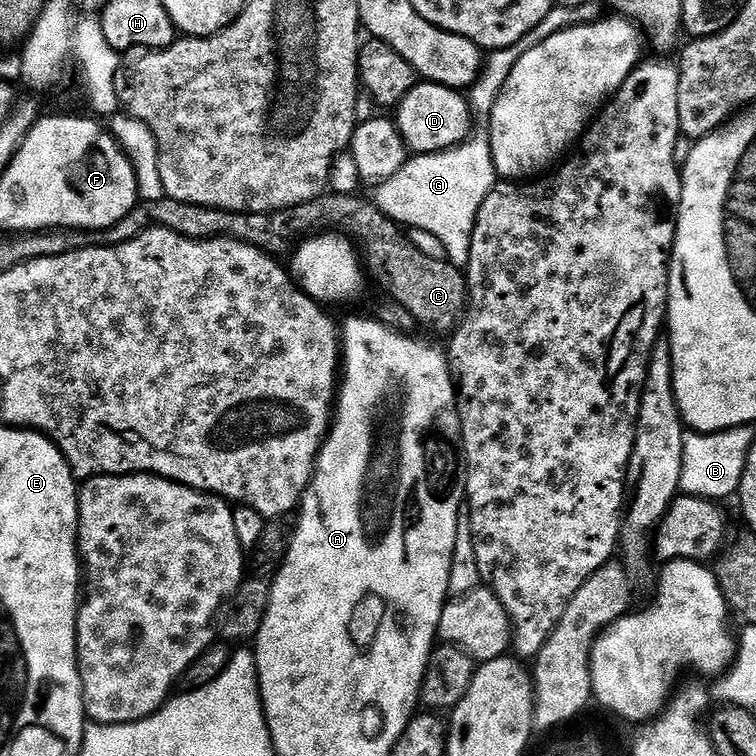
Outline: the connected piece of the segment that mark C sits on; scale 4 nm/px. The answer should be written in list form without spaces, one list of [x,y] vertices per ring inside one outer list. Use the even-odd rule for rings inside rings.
[[[325,194],[299,204],[296,208],[286,208],[279,212],[227,212],[221,208],[207,208],[201,204],[163,198],[137,203],[130,214],[126,214],[126,218],[95,233],[94,240],[100,246],[121,244],[134,239],[147,228],[165,228],[189,236],[191,240],[241,240],[262,249],[269,256],[280,258],[284,251],[287,253],[301,238],[330,227],[342,229],[359,245],[366,257],[367,267],[371,271],[373,268],[386,283],[392,284],[391,299],[400,303],[403,311],[407,314],[409,312],[418,323],[445,334],[451,333],[460,323],[468,306],[468,281],[465,273],[457,265],[449,264],[447,259],[439,261],[426,258],[411,243],[401,225],[385,216],[384,211],[377,208],[371,199],[359,200],[356,196]]]

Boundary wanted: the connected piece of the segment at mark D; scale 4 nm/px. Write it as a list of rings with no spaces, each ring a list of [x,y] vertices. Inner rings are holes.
[[[425,80],[418,82],[413,89],[416,91],[416,104],[399,104],[396,108],[397,128],[409,151],[415,155],[443,152],[469,139],[473,131],[474,110],[461,91]]]

